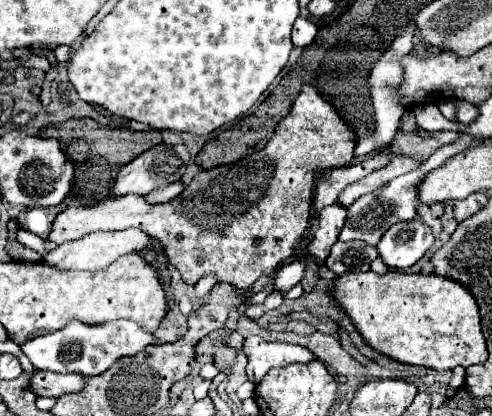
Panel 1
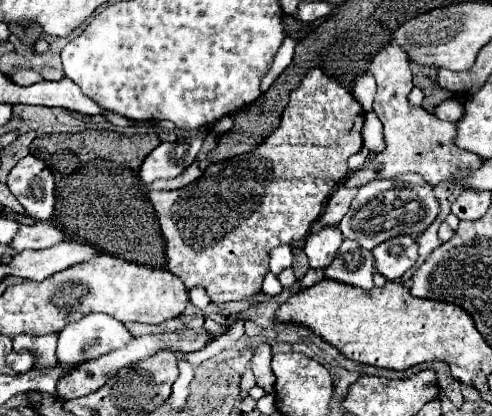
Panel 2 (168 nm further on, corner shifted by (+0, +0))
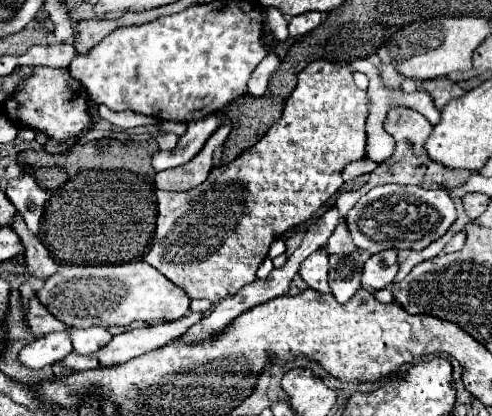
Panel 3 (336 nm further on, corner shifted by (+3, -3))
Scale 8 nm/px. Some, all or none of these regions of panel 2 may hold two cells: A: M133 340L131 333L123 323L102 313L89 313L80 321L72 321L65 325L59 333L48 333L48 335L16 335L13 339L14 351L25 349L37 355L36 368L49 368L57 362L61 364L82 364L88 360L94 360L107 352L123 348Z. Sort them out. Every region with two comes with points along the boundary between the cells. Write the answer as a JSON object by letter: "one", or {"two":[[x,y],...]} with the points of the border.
{"A":{"two":[[58,333],[55,351],[57,361]]}}

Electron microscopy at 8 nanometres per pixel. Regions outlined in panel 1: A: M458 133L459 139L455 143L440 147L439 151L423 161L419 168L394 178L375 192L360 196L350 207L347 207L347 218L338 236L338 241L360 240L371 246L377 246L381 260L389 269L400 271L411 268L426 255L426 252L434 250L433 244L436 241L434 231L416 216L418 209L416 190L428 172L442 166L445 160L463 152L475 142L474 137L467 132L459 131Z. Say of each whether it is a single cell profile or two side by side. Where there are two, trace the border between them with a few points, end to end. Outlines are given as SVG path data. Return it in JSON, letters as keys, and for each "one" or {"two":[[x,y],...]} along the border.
{"A":{"two":[[416,216],[394,223],[379,238],[377,245]]}}

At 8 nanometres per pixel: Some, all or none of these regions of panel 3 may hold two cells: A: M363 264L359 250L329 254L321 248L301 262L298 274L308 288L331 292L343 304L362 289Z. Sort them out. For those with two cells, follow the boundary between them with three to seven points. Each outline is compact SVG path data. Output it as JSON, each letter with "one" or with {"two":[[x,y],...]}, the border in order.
{"A":{"two":[[330,254],[327,269],[327,283],[330,291]]}}

